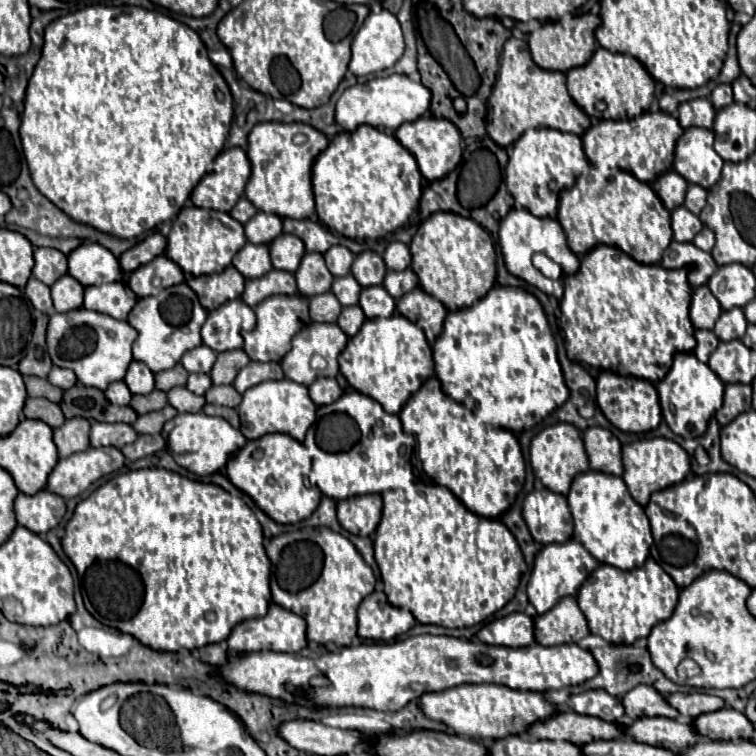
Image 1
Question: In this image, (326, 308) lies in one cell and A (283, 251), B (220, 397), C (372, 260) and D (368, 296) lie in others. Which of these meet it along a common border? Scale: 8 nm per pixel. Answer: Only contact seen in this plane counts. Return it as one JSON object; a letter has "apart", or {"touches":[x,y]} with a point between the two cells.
{"A":"apart","B":"apart","C":"apart","D":"apart"}

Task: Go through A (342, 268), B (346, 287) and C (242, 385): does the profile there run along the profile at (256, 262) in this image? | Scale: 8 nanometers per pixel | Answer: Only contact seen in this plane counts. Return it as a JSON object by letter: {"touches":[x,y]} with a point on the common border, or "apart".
{"A":"apart","B":"apart","C":"apart"}

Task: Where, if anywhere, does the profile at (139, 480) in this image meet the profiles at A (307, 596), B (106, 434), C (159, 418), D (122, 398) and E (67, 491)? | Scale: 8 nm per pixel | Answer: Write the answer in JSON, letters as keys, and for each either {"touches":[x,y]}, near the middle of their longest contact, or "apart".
{"A":{"touches":[268,556]},"B":"apart","C":"apart","D":"apart","E":{"touches":[113,474]}}

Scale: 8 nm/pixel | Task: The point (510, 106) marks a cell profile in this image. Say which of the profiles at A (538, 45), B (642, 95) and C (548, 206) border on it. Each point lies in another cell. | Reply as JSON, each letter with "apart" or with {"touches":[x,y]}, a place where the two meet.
{"A":{"touches":[537,64]},"B":{"touches":[574,100]},"C":{"touches":[545,127]}}

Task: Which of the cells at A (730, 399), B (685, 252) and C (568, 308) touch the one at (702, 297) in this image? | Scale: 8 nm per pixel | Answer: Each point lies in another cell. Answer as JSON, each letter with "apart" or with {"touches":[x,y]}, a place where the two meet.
{"A":"apart","B":{"touches":[698,285]},"C":{"touches":[689,310]}}

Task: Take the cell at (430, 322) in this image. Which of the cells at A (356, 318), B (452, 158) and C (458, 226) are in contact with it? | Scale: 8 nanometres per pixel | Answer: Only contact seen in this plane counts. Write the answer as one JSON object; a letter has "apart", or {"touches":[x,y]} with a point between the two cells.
{"A":"apart","B":"apart","C":{"touches":[433,296]}}

